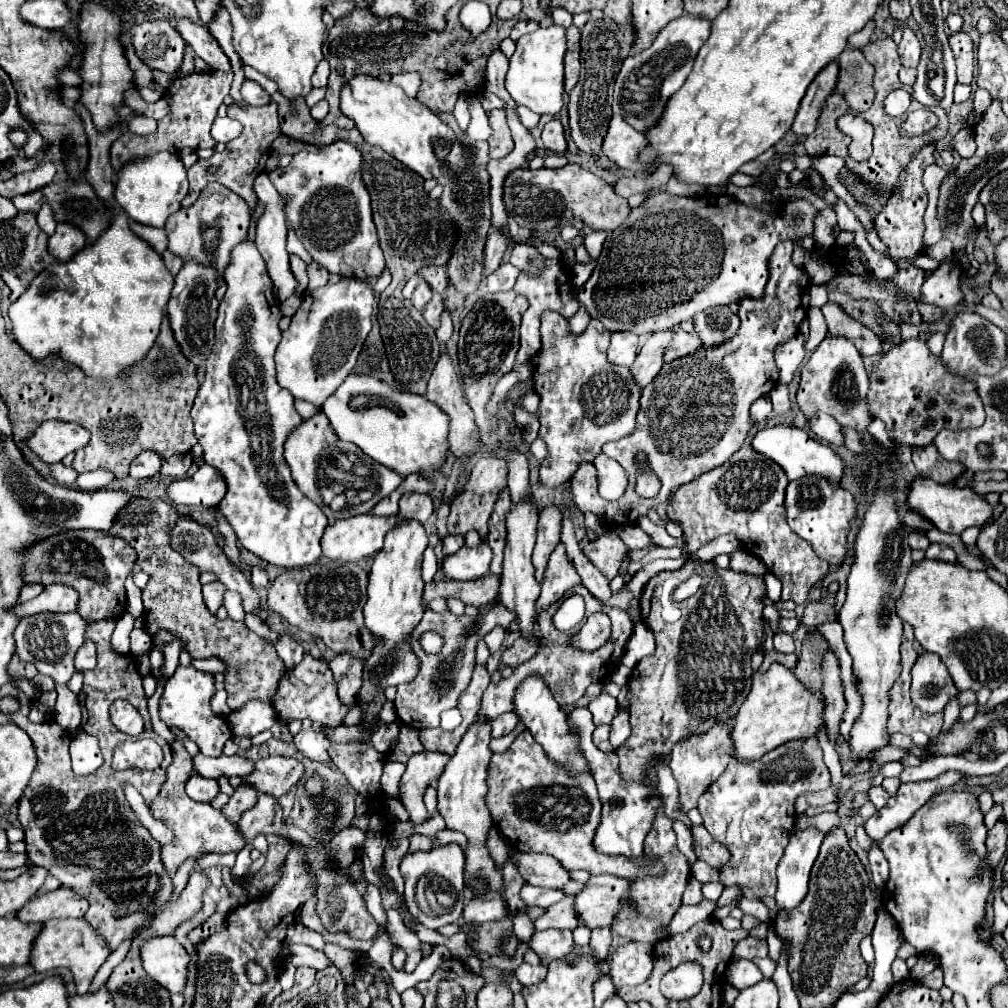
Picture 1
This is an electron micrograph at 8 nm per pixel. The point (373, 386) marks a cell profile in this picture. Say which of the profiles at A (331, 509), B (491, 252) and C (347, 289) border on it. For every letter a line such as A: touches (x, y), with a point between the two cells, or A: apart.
A: touches (359, 447)
B: apart
C: touches (335, 390)

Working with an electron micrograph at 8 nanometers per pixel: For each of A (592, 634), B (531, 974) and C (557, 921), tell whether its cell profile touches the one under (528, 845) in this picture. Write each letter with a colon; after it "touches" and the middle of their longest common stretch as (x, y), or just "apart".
A: apart
B: apart
C: apart

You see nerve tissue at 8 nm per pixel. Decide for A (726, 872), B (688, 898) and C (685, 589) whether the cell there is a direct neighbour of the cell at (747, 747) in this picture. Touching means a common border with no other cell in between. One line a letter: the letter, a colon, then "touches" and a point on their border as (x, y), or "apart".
A: touches (772, 749)
B: apart
C: apart

